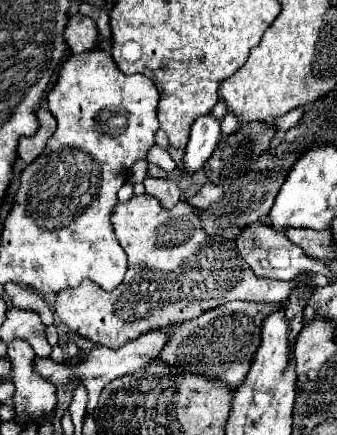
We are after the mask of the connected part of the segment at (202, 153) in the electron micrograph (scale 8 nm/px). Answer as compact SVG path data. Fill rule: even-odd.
M212 113L200 115L192 123L192 131L190 131L190 139L184 155L184 173L192 173L200 169L216 149L220 139L222 139L220 121Z

